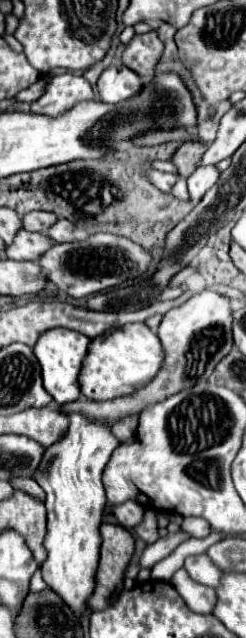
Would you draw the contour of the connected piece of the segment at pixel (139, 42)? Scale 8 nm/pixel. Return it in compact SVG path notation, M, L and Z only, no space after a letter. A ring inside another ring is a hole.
M154 32L134 34L122 52L122 62L134 70L140 78L148 80L154 76L154 66L162 54L162 42Z

